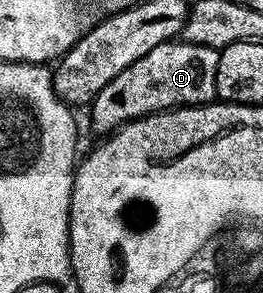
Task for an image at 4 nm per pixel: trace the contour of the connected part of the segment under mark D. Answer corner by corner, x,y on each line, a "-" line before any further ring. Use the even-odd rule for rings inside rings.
175,39
165,41
160,47
152,47
144,59
136,59
132,67
127,67
125,71
120,71
104,91
95,95
94,100
88,106
90,121
94,124
94,129
98,135
106,135
118,129
122,125
127,125
129,121
135,121
137,117
146,117
149,113
165,111
171,107
185,107
188,105
204,105
213,102
218,97
216,87
216,71
218,70
219,50
203,45
194,45
190,41

